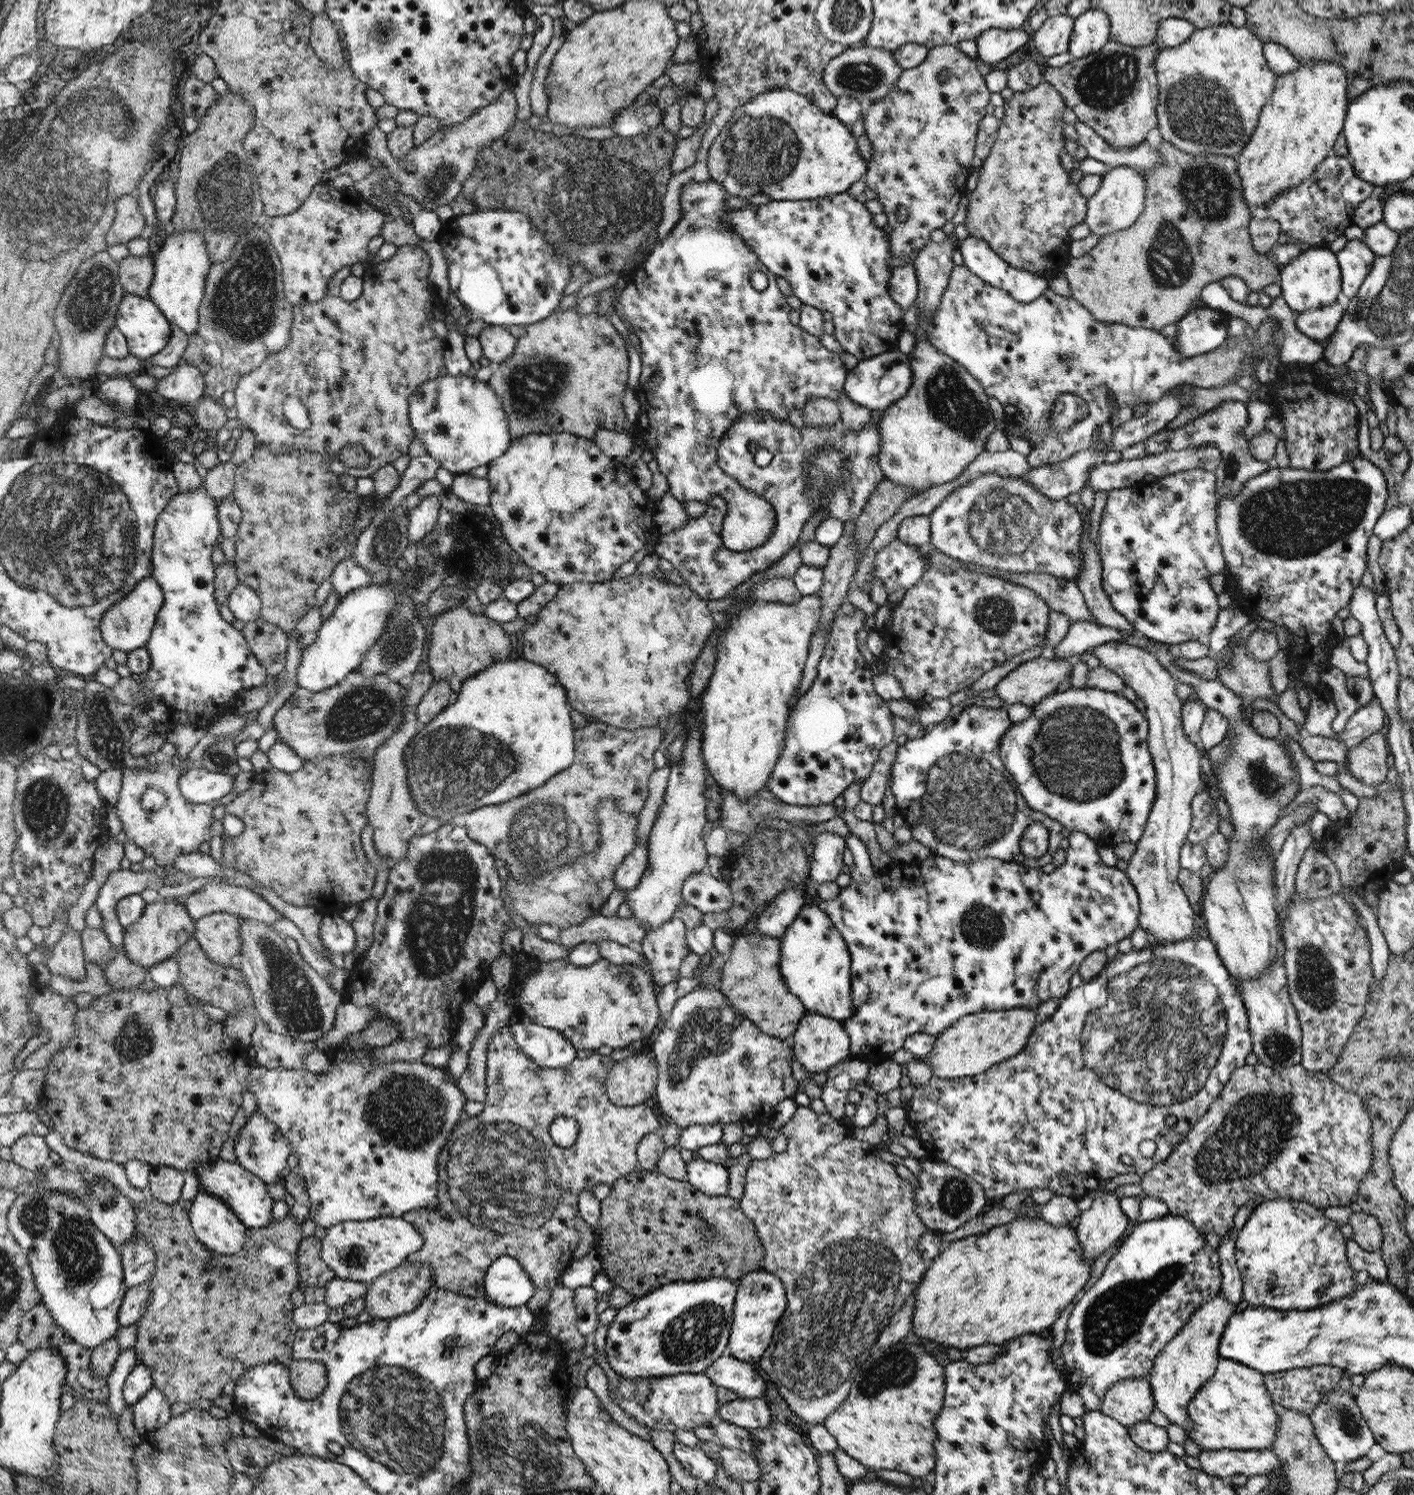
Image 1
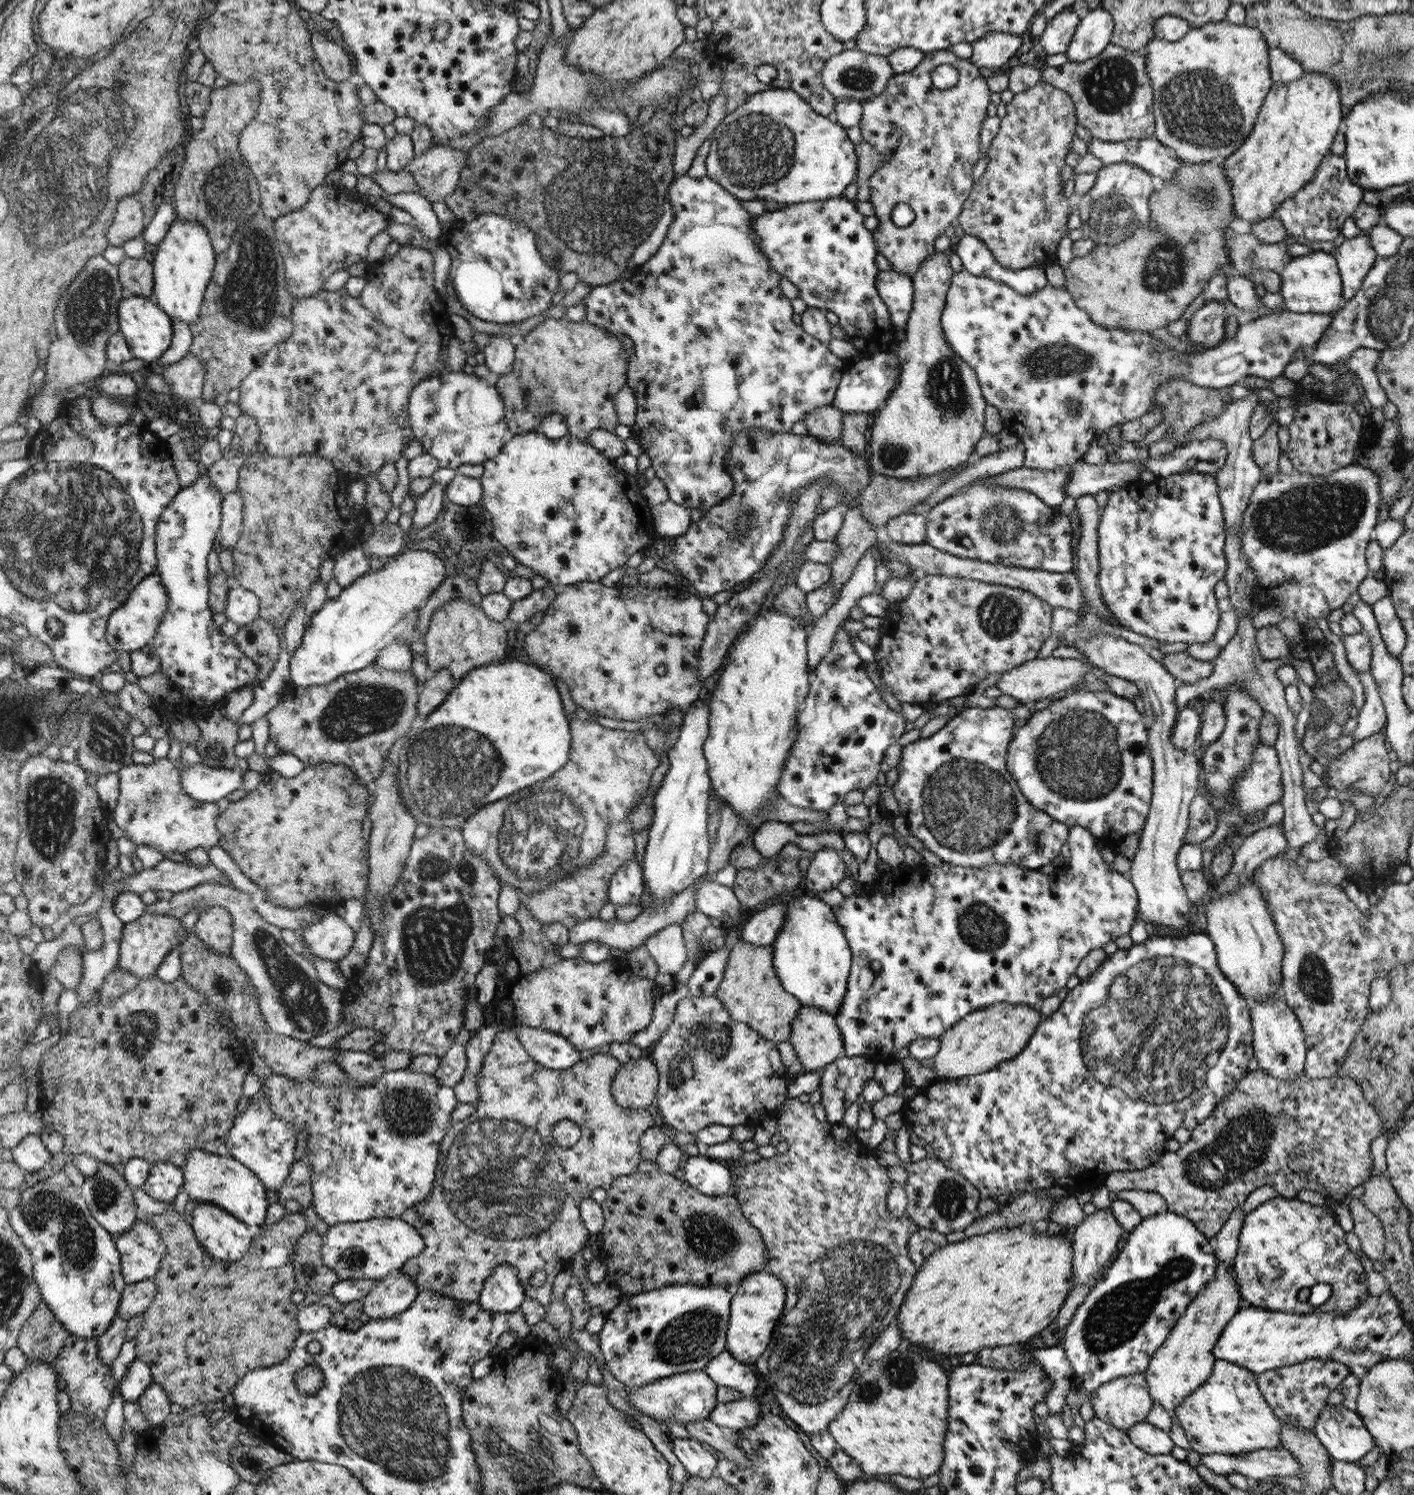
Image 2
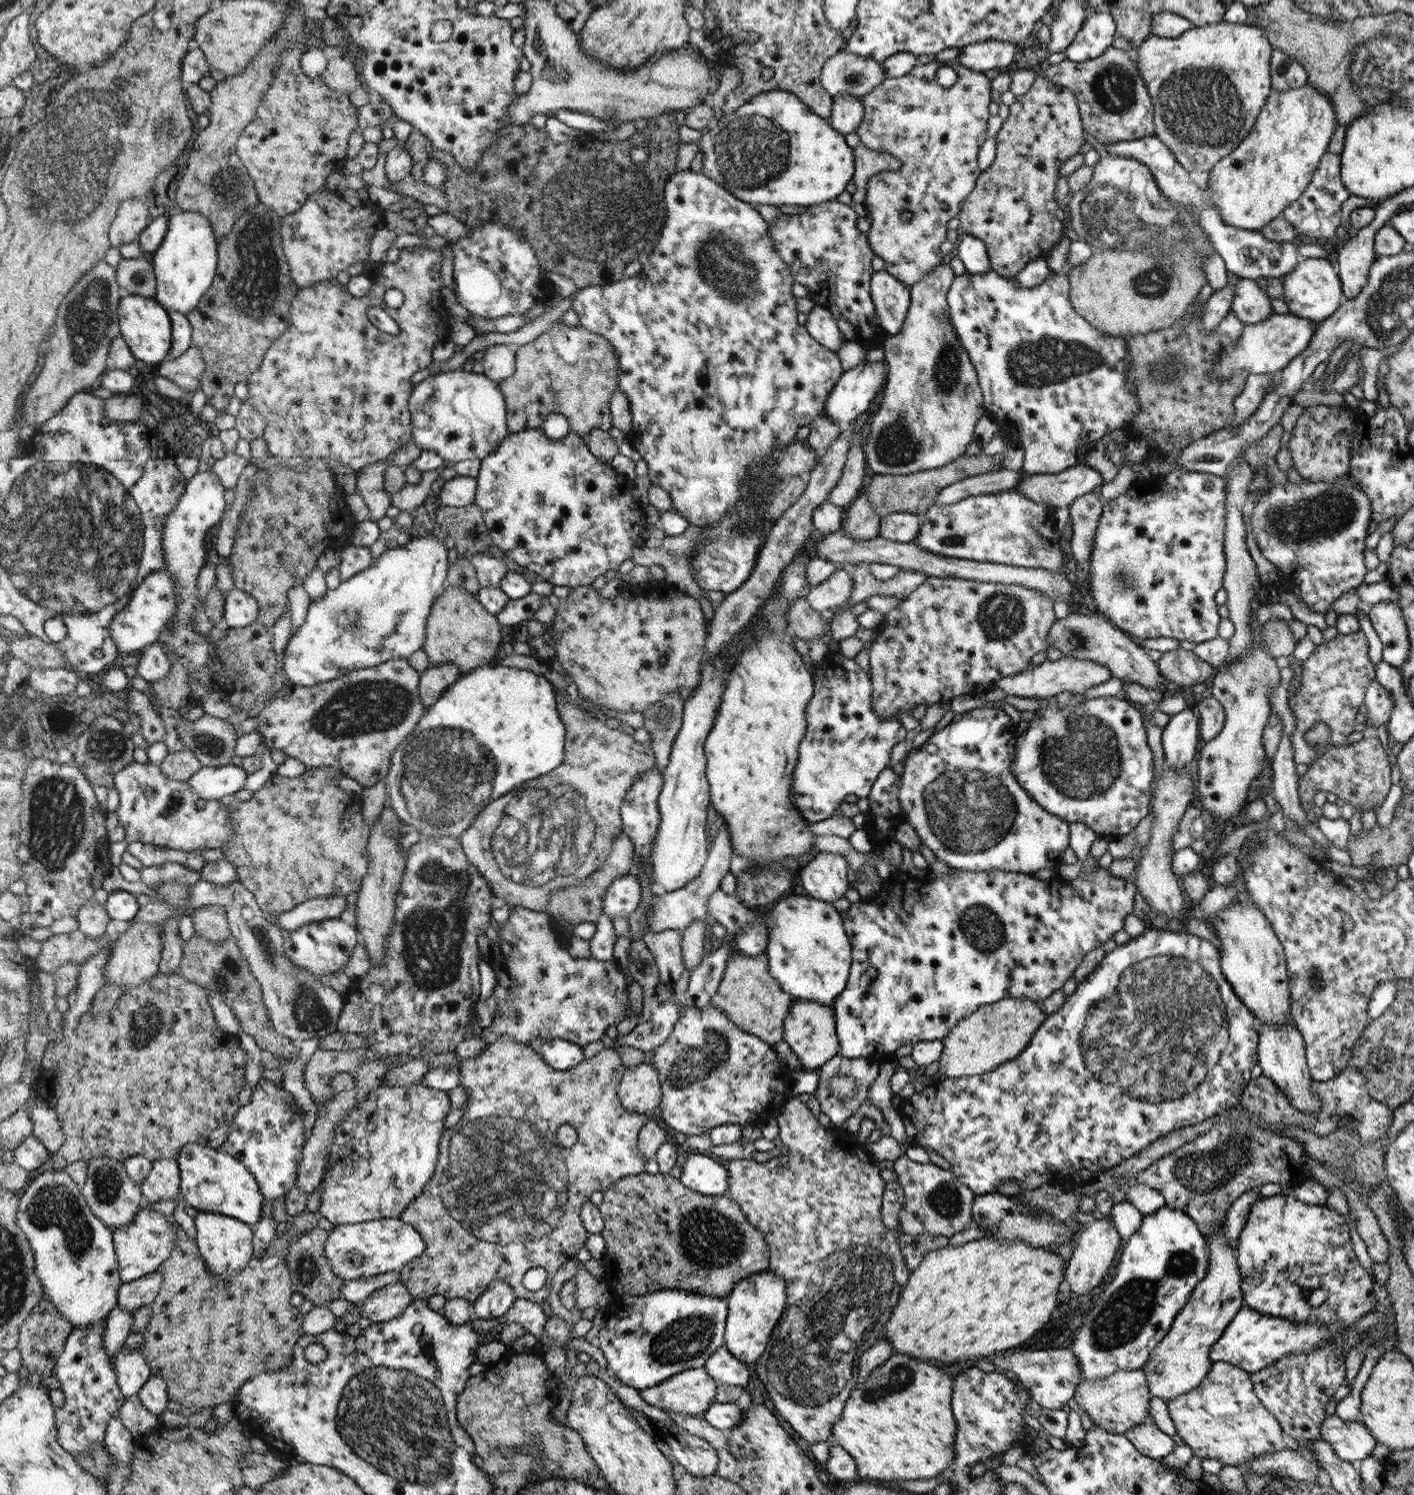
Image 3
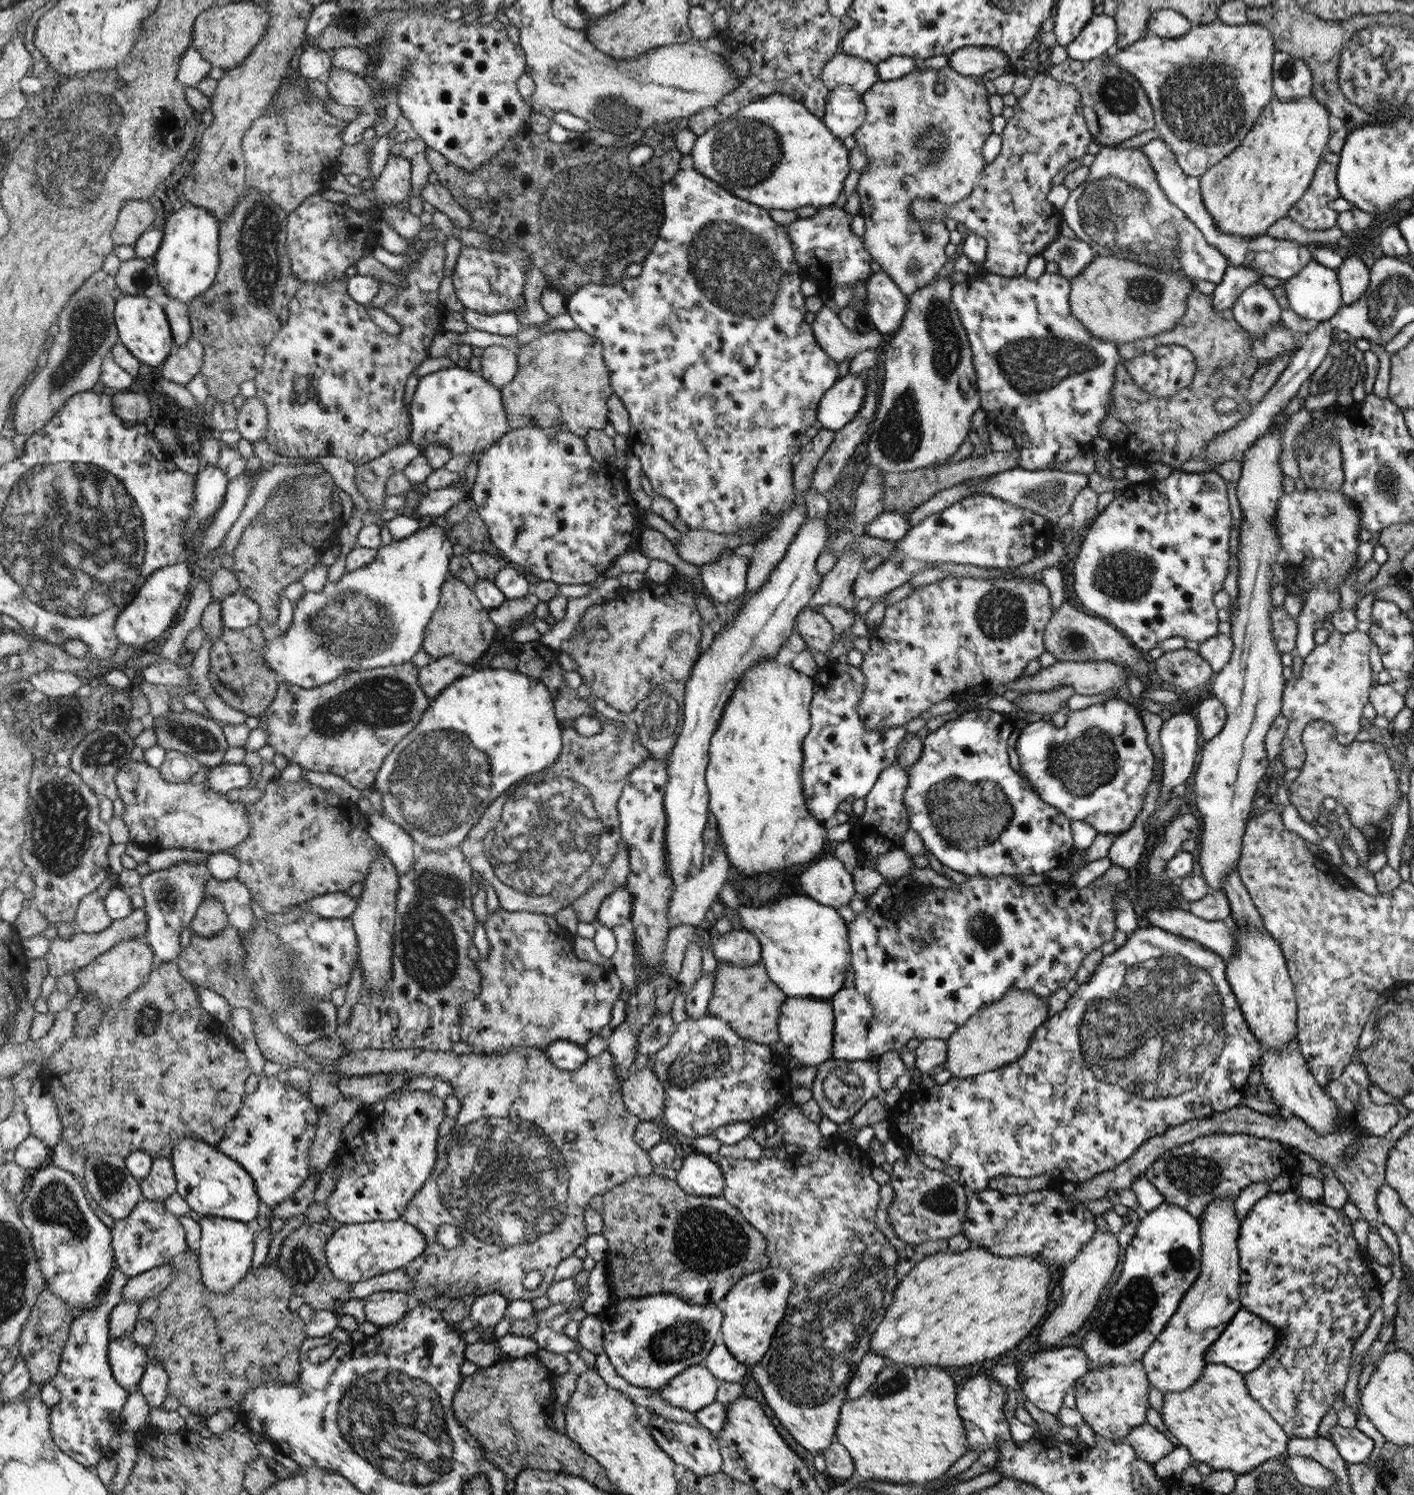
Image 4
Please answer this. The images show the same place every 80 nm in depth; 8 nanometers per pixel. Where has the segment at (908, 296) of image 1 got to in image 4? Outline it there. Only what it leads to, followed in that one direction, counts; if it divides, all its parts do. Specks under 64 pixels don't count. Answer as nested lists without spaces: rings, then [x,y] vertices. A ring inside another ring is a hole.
[[[886,272],[872,274],[865,286],[868,320],[881,333],[894,334],[903,322],[909,298]]]

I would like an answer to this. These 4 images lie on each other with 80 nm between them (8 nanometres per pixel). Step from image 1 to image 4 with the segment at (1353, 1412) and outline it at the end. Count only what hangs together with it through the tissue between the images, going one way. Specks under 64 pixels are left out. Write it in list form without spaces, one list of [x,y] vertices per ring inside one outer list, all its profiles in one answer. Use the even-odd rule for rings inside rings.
[[[1339,1424],[1331,1430],[1331,1438],[1340,1457],[1349,1464],[1364,1463],[1374,1450],[1374,1440],[1354,1428],[1344,1428]]]

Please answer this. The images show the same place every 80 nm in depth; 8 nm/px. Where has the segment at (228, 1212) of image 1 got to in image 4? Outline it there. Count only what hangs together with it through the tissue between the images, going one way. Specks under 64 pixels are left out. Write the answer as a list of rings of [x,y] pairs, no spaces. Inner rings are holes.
[[[201,1216],[199,1261],[204,1285],[214,1294],[225,1294],[247,1276],[251,1270],[254,1255],[254,1238],[256,1234],[247,1223],[220,1216]]]

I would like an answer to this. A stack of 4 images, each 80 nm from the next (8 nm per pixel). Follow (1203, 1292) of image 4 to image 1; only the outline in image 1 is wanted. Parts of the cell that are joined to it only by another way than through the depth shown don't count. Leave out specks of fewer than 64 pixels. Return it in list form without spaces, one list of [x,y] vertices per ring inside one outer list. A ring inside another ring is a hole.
[[[1224,1291],[1217,1292],[1212,1298],[1200,1303],[1200,1306],[1189,1316],[1187,1323],[1154,1359],[1154,1366],[1148,1379],[1152,1387],[1155,1408],[1161,1410],[1172,1423],[1182,1426],[1188,1436],[1191,1422],[1188,1418],[1187,1404],[1208,1382],[1213,1372],[1216,1372],[1221,1357],[1218,1354],[1219,1340],[1235,1312],[1233,1304],[1227,1299]]]

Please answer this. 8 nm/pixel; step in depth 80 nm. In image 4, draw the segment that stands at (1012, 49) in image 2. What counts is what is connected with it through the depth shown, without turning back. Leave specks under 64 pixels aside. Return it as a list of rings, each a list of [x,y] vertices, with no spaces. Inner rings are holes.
[[[966,46],[956,50],[948,61],[948,66],[964,76],[982,76],[996,68],[1008,66],[1011,60],[994,47]]]

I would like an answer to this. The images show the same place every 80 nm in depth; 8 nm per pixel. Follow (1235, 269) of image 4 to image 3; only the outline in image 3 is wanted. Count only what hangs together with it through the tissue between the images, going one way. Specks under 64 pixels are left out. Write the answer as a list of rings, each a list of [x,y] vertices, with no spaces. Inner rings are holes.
[[[1228,273],[1229,279],[1227,285],[1218,292],[1213,292],[1208,302],[1205,304],[1201,318],[1202,326],[1205,329],[1212,330],[1221,320],[1230,312],[1232,306],[1232,295],[1234,295],[1235,286],[1241,281],[1241,276]]]

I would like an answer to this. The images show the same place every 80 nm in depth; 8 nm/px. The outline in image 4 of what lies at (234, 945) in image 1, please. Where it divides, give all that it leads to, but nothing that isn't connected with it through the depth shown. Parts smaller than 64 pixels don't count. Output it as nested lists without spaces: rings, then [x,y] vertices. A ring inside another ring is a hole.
[[[208,895],[200,903],[195,917],[192,919],[190,929],[200,937],[215,937],[228,924],[222,902],[215,896]]]

